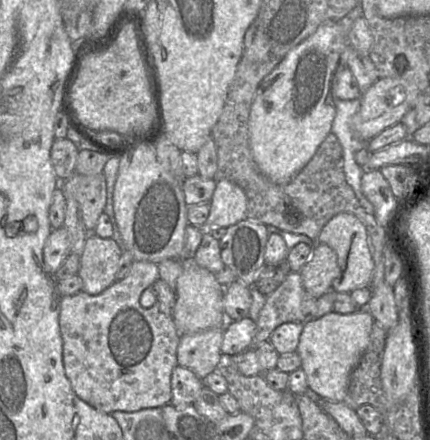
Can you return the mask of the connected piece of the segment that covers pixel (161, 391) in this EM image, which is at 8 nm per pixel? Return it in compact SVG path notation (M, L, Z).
M134 261L127 276L115 281L97 295L80 291L61 300L59 326L62 336L65 374L74 393L95 409L113 413L136 412L163 407L171 401L171 375L177 366L180 335L171 315L161 311L158 300L150 307L141 305L140 298L159 279L158 265L149 261Z

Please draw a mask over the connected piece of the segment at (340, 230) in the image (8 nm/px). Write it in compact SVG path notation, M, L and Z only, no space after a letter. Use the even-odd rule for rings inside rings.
M346 212L335 215L322 228L317 242L328 245L337 255L339 275L333 280L332 289L336 292L351 293L356 289L370 286L374 261L368 245L366 228L357 217Z

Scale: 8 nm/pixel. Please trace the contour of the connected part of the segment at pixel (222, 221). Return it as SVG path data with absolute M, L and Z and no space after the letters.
M223 179L216 183L206 222L198 227L203 234L213 228L228 228L247 218L247 196L237 184Z

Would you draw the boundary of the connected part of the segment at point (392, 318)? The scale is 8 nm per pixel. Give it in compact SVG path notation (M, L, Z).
M385 281L377 283L367 304L367 310L376 322L382 324L388 334L388 330L394 327L398 321L393 287Z

